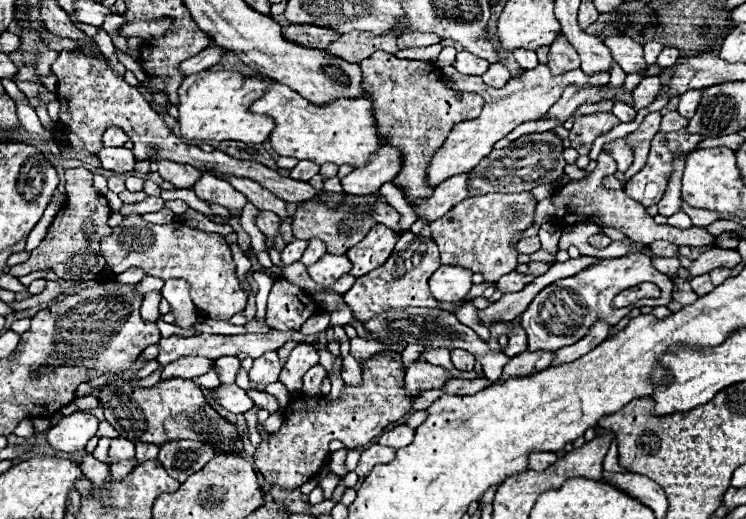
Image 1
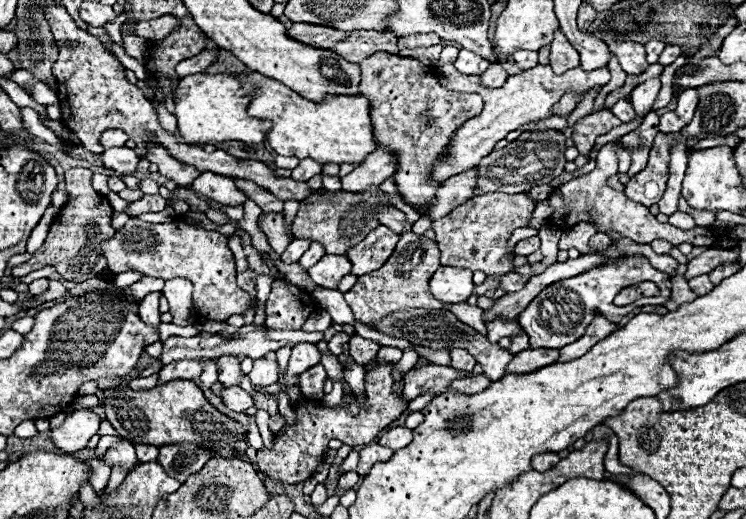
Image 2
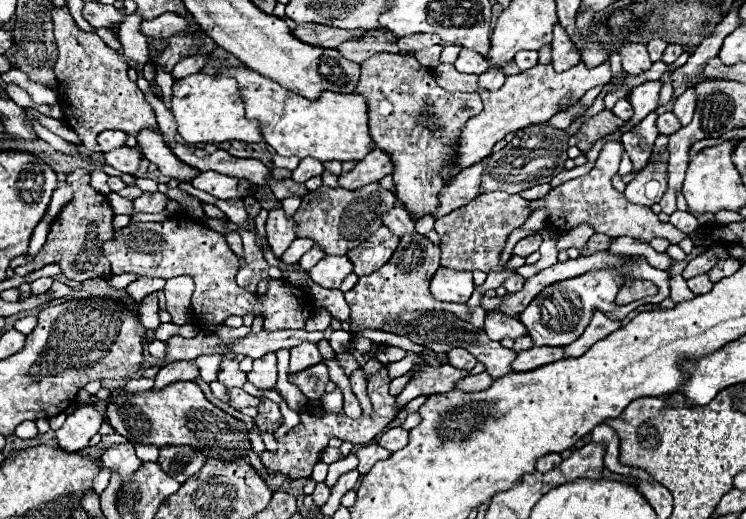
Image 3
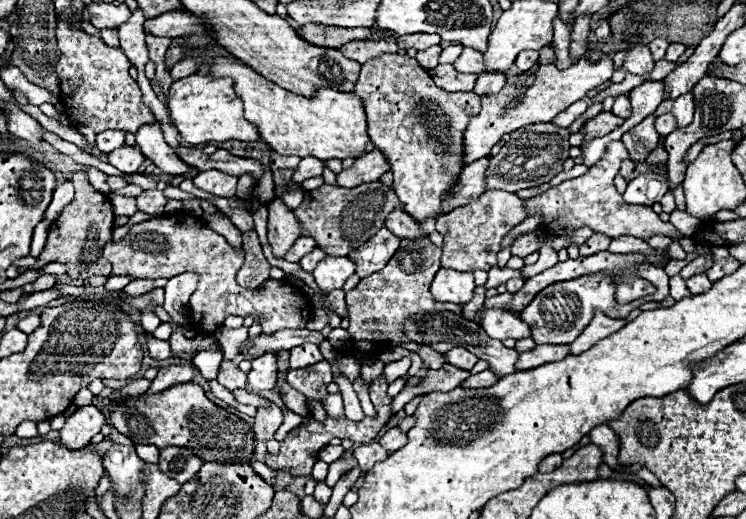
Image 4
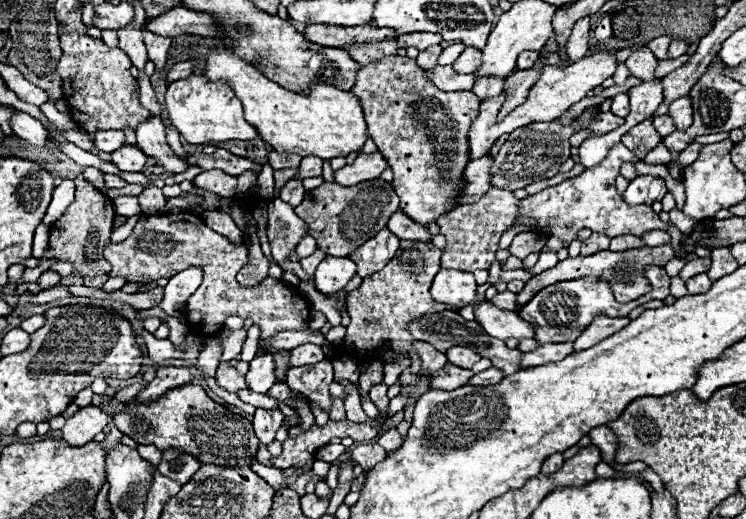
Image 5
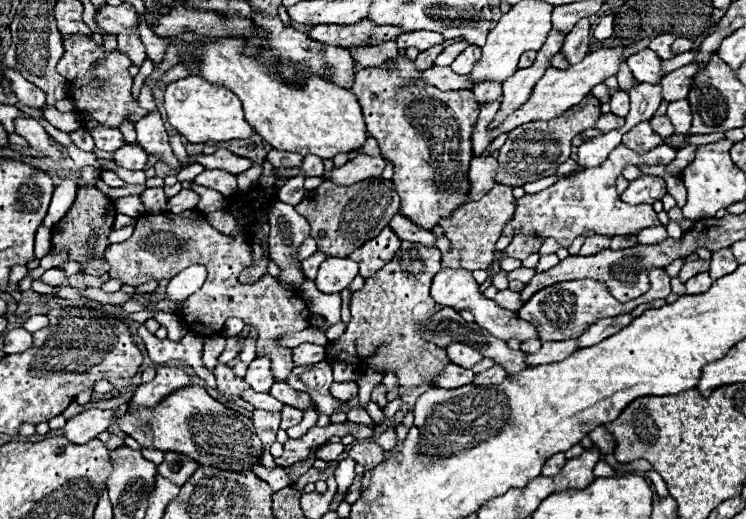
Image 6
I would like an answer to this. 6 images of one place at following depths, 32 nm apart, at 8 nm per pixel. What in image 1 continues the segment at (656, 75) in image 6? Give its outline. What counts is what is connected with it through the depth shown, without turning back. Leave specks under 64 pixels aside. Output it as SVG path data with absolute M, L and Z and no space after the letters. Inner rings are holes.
M608 36L604 44L612 50L614 60L620 64L620 68L630 74L630 72L640 72L646 68L644 56L642 56L642 46L632 42L632 38L624 36Z

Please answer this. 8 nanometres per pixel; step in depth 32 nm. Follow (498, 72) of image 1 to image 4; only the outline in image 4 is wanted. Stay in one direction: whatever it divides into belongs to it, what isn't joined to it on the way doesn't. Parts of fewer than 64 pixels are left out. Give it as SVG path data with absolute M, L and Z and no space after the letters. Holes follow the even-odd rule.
M480 74L474 92L480 94L480 96L482 94L494 94L494 92L500 92L502 90L504 82L506 82L506 76L504 74Z

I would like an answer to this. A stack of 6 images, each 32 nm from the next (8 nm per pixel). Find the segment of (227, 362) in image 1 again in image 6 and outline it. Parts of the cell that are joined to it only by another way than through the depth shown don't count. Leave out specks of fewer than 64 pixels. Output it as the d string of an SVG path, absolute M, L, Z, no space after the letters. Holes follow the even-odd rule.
M218 364L216 370L214 370L214 376L218 380L218 390L222 390L226 394L240 396L240 392L248 388L248 384L244 382L244 378L236 376L234 370L230 366L226 366L226 364Z

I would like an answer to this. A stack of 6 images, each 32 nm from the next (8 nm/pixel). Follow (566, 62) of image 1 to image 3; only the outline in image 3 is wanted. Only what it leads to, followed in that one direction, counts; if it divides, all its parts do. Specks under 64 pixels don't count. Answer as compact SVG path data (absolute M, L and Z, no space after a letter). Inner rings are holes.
M556 24L554 40L552 40L552 66L554 66L554 70L556 72L568 70L568 68L576 66L576 62L580 62L580 54L572 48L572 42L568 40L564 28L560 24Z

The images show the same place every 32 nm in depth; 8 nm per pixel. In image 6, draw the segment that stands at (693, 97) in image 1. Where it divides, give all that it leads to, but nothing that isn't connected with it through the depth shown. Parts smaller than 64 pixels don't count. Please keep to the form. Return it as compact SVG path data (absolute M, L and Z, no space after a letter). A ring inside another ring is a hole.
M682 98L682 100L676 100L676 102L670 102L668 104L668 112L666 116L672 120L674 124L674 132L688 132L690 124L692 124L692 110L690 110L690 102L688 98Z

